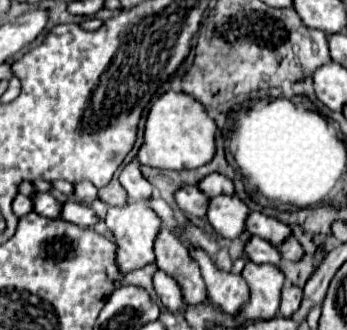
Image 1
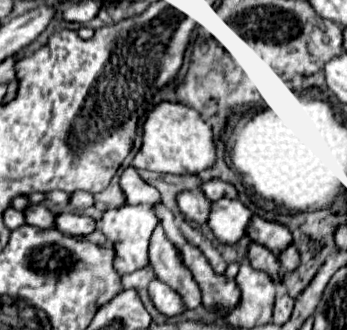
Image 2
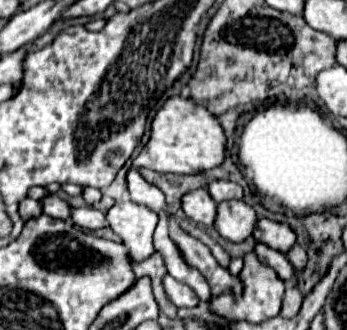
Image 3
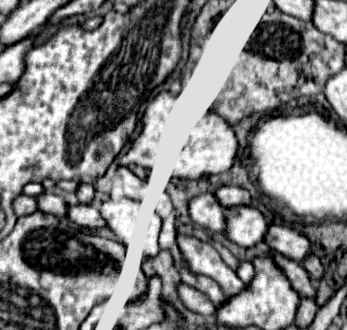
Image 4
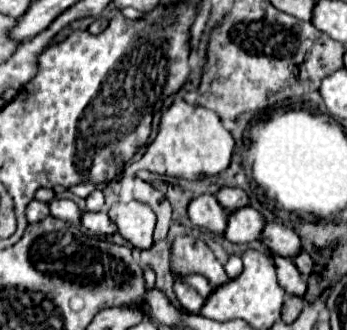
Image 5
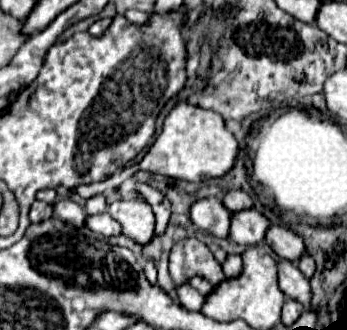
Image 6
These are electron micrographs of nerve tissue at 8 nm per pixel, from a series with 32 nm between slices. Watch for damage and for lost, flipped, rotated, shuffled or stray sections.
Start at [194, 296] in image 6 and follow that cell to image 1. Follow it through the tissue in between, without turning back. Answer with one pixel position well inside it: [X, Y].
[165, 286]

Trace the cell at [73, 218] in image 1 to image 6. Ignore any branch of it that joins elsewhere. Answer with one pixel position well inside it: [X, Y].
[101, 224]

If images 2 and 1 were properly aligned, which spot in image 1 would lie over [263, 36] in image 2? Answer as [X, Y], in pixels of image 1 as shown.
[256, 43]

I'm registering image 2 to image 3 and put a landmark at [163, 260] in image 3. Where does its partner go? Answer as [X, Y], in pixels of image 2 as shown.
[157, 266]

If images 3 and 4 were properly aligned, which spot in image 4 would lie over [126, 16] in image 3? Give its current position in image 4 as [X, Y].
[120, 13]

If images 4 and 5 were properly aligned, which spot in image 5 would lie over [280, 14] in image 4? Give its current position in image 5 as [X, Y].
[272, 10]

